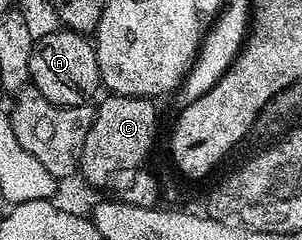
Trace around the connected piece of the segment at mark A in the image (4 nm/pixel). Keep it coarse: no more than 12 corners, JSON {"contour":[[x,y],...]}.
{"contour":[[72,29],[34,43],[30,83],[53,105],[101,88],[94,43]]}

